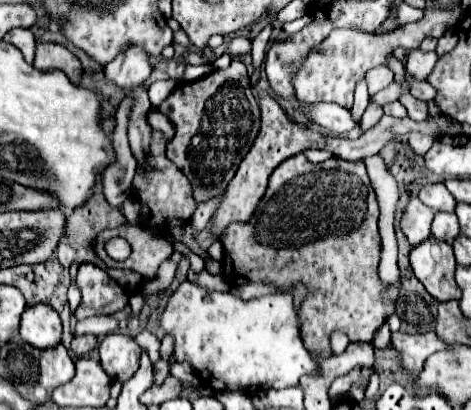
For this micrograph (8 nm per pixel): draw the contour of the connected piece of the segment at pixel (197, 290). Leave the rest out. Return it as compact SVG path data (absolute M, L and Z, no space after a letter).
M186 279L168 297L160 327L174 337L174 359L190 363L198 373L206 373L214 391L284 389L298 385L302 375L318 371L302 345L290 293L244 301L232 291L212 291Z

